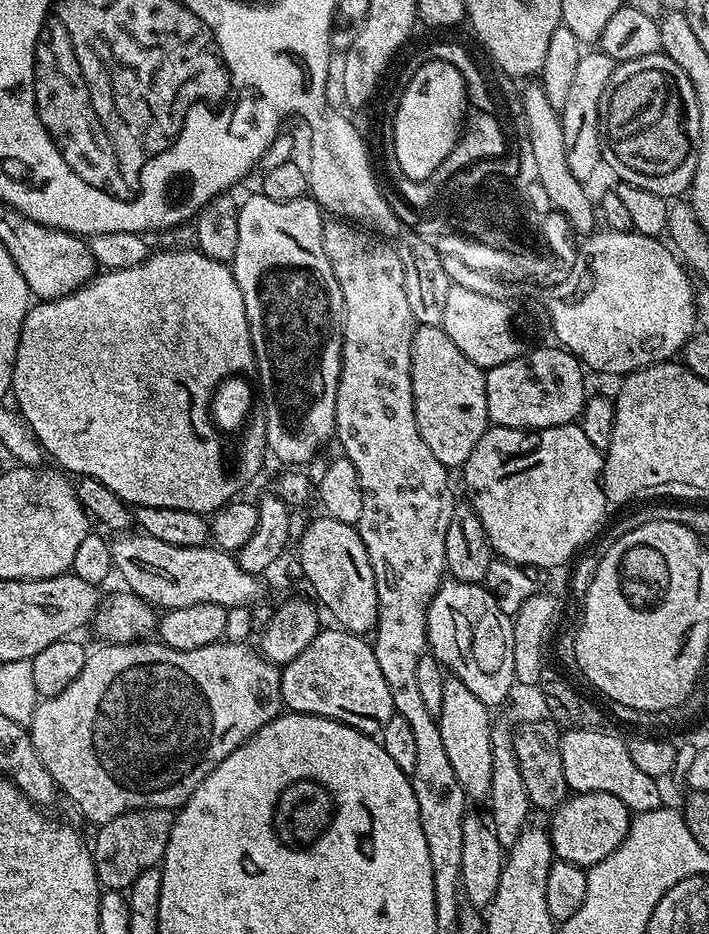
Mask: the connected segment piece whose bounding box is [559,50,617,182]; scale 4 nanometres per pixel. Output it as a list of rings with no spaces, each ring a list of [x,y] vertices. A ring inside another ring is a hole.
[[[599,50],[585,51],[581,55],[574,73],[574,80],[570,84],[570,90],[566,97],[564,108],[559,110],[560,125],[562,126],[562,138],[566,146],[566,162],[574,178],[582,182],[596,172],[596,167],[601,167],[600,154],[600,99],[610,82],[610,74],[614,74],[617,61],[611,60],[606,53]]]

